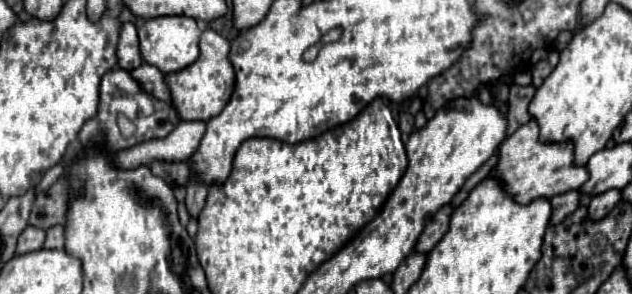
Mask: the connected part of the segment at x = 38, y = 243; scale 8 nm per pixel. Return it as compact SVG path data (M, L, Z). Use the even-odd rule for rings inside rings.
M29 225L21 237L19 237L19 243L17 243L17 253L29 253L29 251L37 251L41 249L45 243L45 229L39 229L39 227L33 227Z

